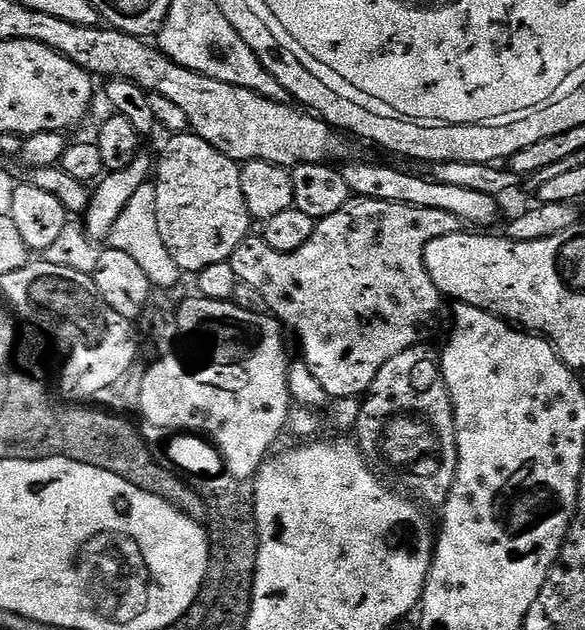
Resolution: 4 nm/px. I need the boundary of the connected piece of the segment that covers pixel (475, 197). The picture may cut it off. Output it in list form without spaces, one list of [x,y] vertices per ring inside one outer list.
[[[349,161],[343,165],[341,174],[351,195],[368,199],[386,200],[390,203],[406,203],[411,206],[441,209],[456,215],[462,222],[484,225],[492,223],[498,214],[498,201],[493,195],[472,192],[466,188],[438,184],[427,177],[420,178],[382,164],[366,164]]]

